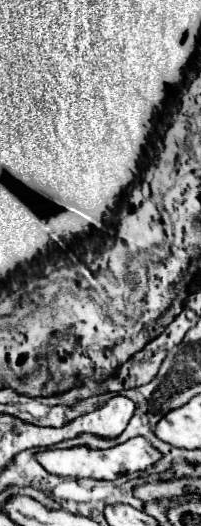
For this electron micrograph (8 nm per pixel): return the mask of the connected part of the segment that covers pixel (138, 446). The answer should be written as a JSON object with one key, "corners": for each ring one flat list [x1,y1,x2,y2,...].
{"corners":[[141,436,131,438,125,444,111,450,87,450,85,446,81,446,81,448,69,448,69,450,45,450,37,454,37,460,49,474,65,476,65,478,93,478,93,480,115,480,125,474,145,472,147,468,157,464,161,458,163,454,155,446,151,446,149,440]]}

